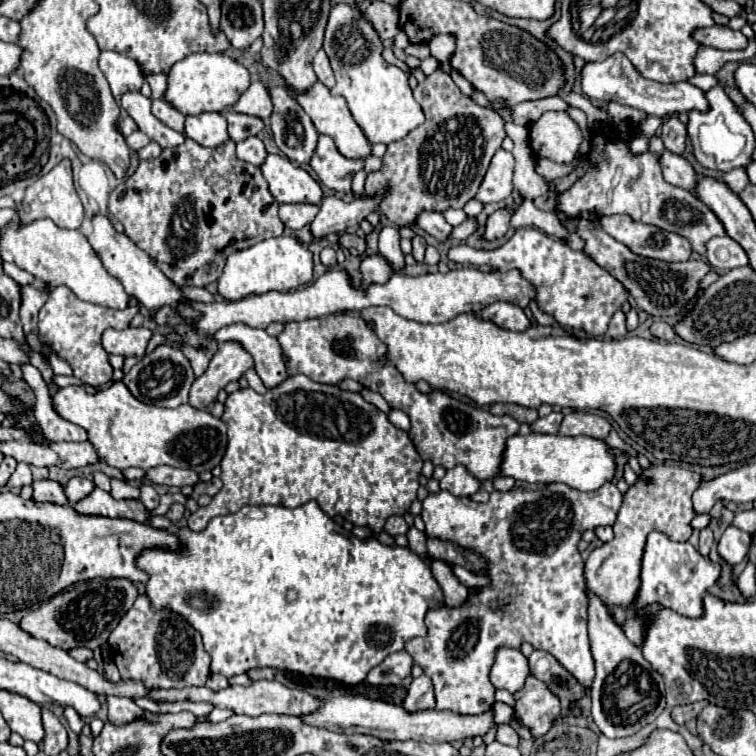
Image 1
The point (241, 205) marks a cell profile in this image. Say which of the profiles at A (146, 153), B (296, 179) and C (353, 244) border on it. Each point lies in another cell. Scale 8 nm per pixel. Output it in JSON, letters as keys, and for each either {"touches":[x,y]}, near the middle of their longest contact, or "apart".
{"A":{"touches":[152,158]},"B":{"touches":[267,185]},"C":"apart"}

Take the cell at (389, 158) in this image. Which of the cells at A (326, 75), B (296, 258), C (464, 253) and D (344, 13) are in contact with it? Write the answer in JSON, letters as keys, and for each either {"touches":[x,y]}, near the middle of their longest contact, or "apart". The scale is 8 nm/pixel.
{"A":"apart","B":"apart","C":"apart","D":{"touches":[416,126]}}

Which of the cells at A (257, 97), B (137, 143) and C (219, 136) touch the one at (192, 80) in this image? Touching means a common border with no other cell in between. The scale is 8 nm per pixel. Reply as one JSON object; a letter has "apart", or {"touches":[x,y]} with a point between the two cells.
{"A":{"touches":[242,92]},"B":"apart","C":{"touches":[204,112]}}

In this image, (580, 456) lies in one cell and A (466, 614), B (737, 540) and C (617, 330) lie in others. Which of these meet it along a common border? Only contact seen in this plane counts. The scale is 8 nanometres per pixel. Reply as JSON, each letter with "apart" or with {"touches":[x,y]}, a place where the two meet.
{"A":{"touches":[576,488]},"B":"apart","C":"apart"}

